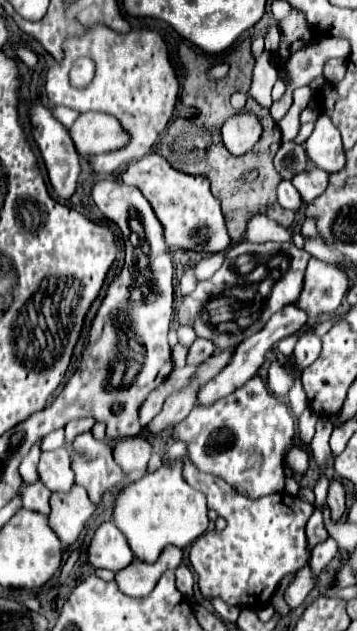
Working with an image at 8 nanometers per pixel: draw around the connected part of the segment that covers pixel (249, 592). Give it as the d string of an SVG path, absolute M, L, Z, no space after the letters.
M187 456L183 478L189 486L205 494L208 509L227 520L223 532L205 532L189 550L189 562L197 572L201 598L221 598L231 606L249 604L253 610L269 604L281 578L309 563L311 555L305 542L305 524L315 508L299 496L289 496L285 492L257 500L245 498L221 478L197 472Z

